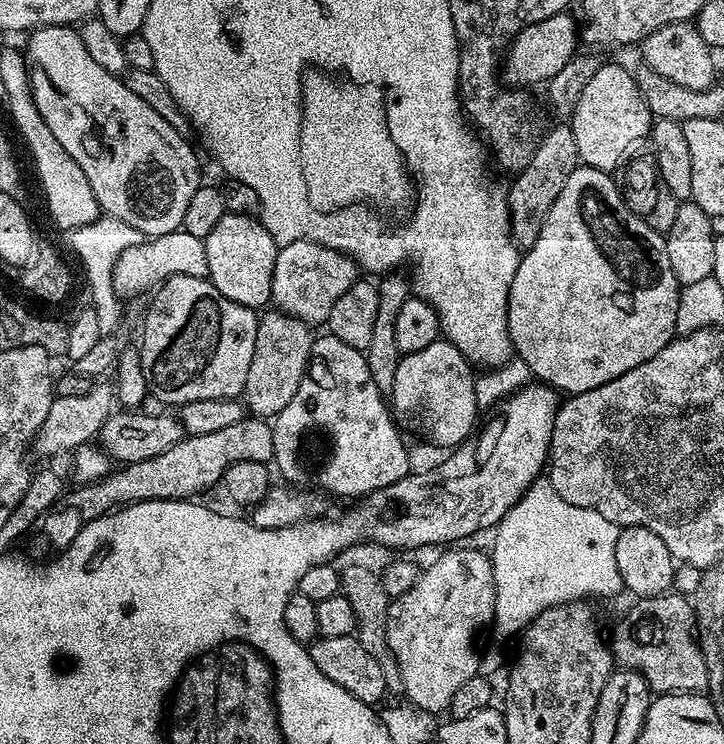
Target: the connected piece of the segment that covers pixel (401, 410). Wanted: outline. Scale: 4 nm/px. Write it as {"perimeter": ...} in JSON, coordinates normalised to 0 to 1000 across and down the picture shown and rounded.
{"perimeter":[[[612,454],[587,465],[584,470],[572,470],[572,476],[554,478],[550,504],[544,508],[539,528],[539,552],[559,582],[570,581],[612,605],[623,605],[640,597],[659,574],[657,505],[653,491],[648,489],[630,465]]]}

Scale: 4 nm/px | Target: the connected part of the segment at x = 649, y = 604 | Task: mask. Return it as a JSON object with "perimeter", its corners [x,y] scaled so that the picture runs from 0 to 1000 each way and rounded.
{"perimeter":[[[924,793],[912,801],[891,801],[851,839],[843,853],[845,886],[856,898],[872,898],[892,911],[902,931],[971,931],[978,922],[975,884],[970,884],[961,852],[961,825],[954,805]]]}

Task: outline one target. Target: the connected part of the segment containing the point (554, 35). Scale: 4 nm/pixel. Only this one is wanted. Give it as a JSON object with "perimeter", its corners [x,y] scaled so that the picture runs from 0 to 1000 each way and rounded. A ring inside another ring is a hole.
{"perimeter":[[[789,15],[772,16],[760,24],[749,24],[749,30],[727,35],[702,60],[693,82],[695,112],[714,121],[733,120],[733,113],[750,114],[797,74],[796,59],[798,60],[798,27]]]}

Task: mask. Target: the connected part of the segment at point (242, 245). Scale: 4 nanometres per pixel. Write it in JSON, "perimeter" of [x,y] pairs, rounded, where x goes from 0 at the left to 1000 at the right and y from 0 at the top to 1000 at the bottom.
{"perimeter":[[[311,285],[301,304],[296,304],[296,309],[290,309],[290,315],[282,321],[282,329],[286,375],[291,376],[294,384],[307,395],[312,395],[318,406],[359,417],[366,413],[365,407],[369,410],[374,405],[384,331],[355,292]]]}

